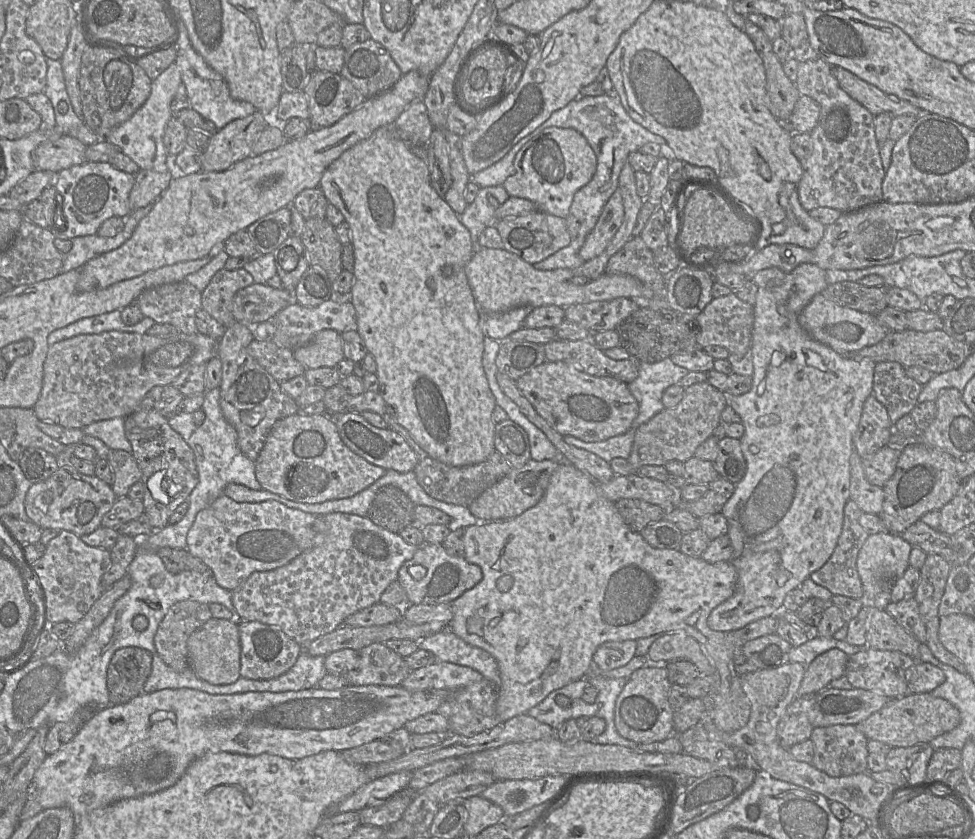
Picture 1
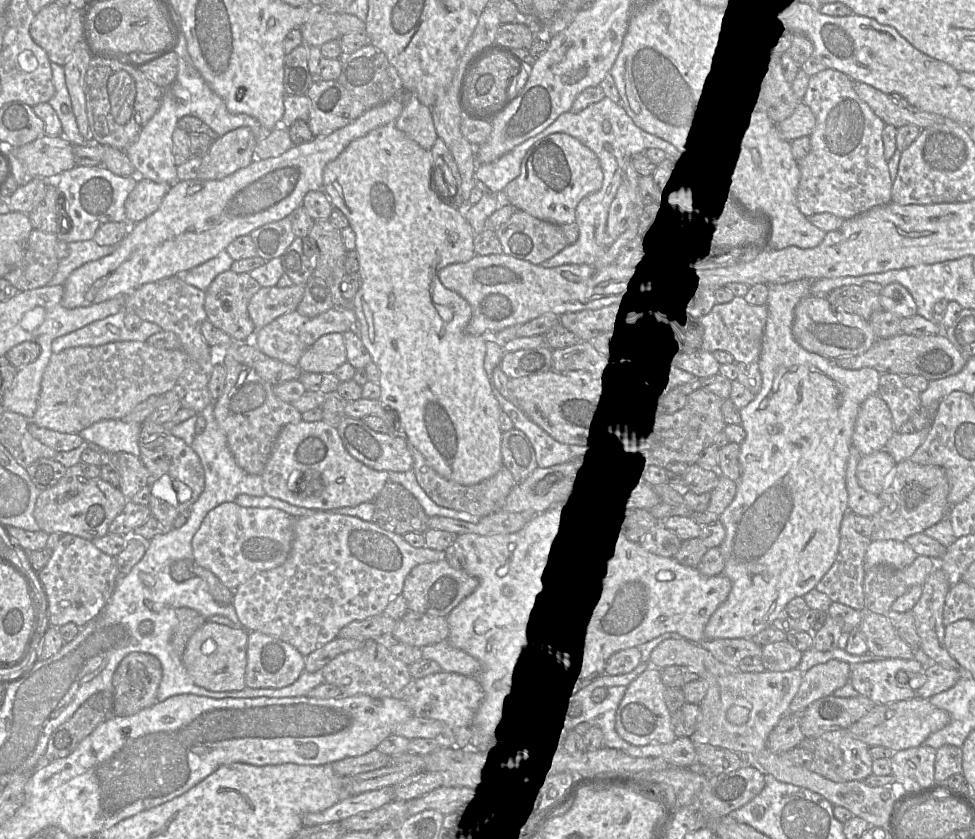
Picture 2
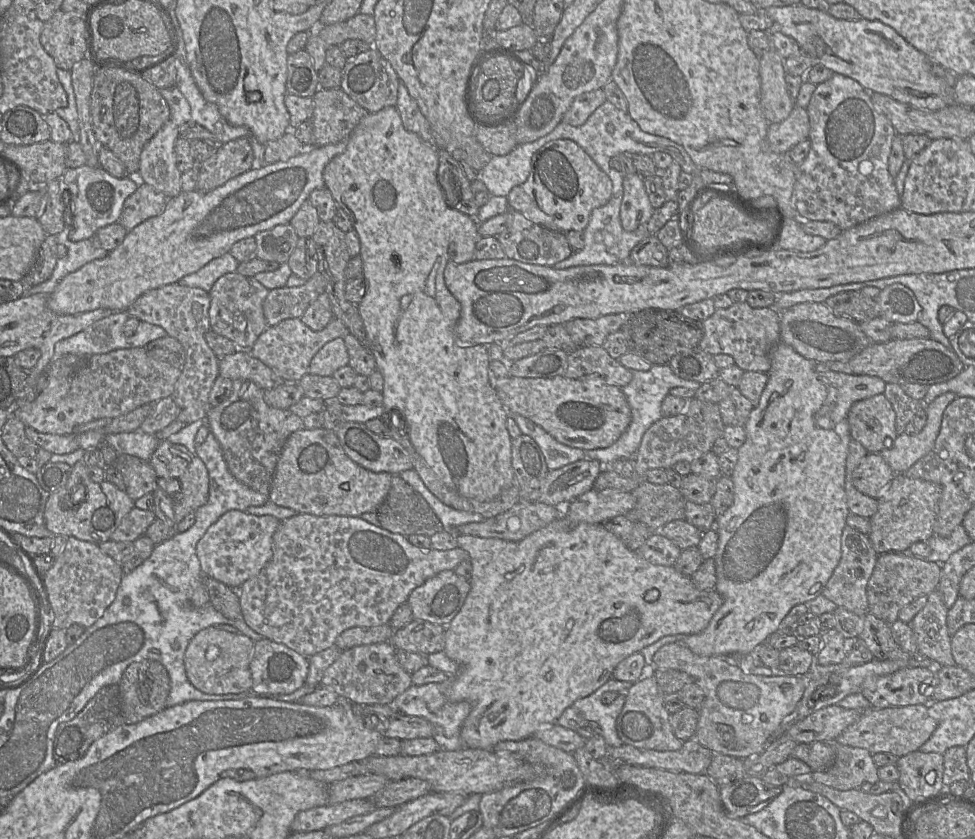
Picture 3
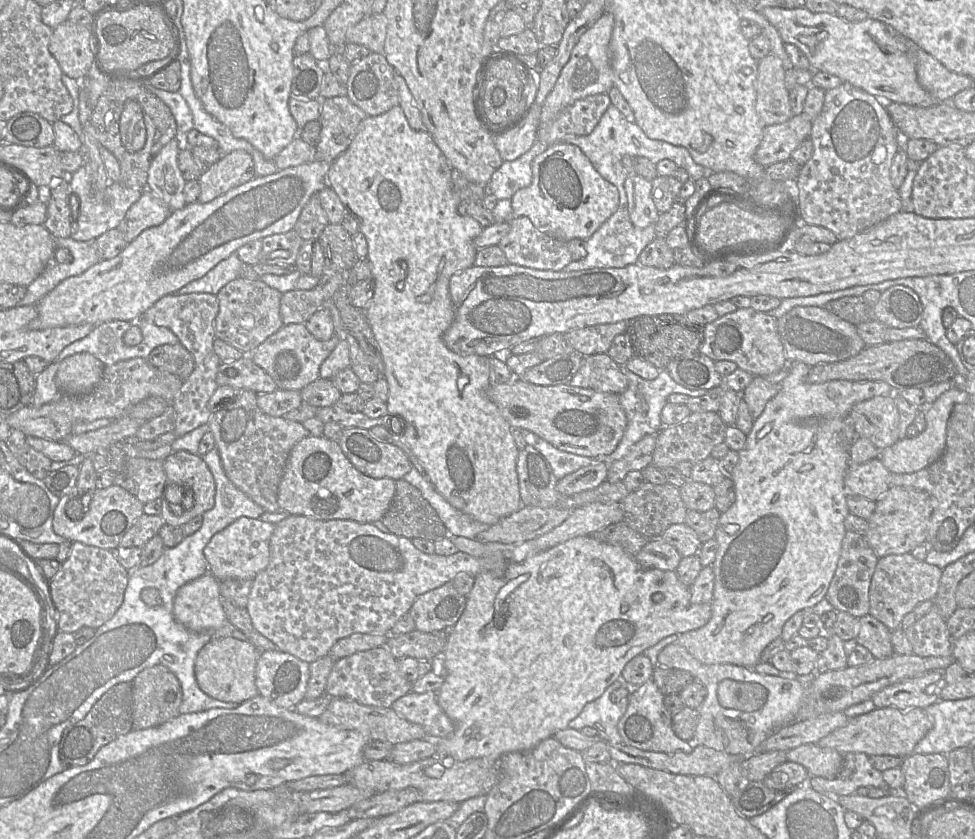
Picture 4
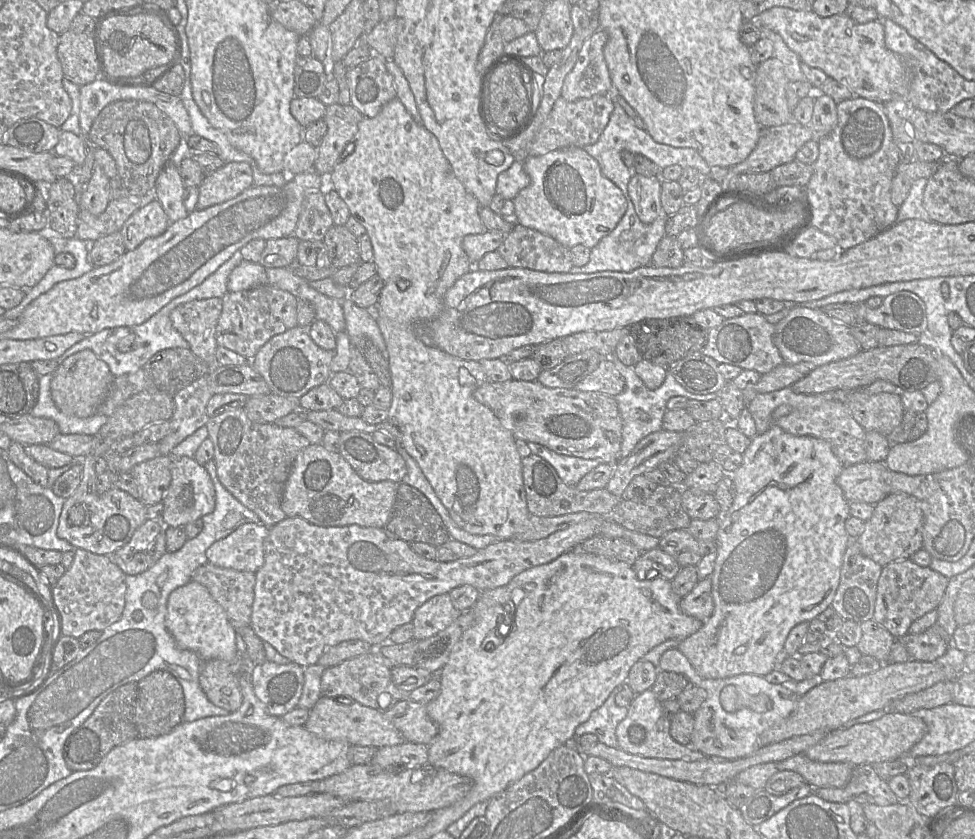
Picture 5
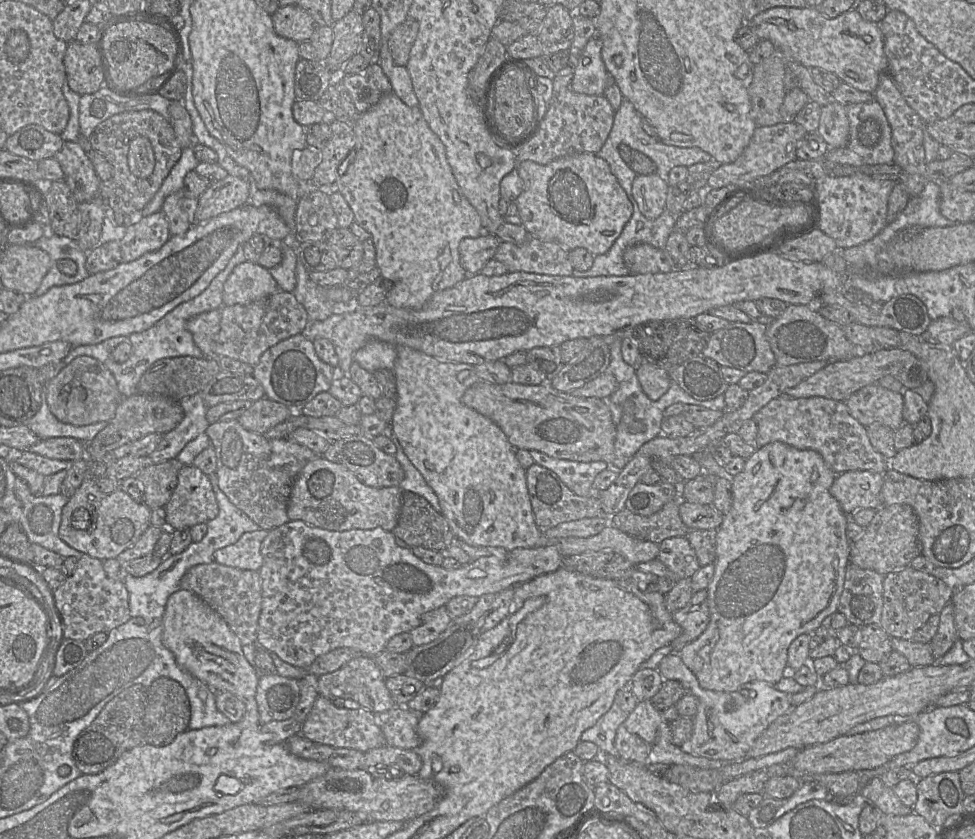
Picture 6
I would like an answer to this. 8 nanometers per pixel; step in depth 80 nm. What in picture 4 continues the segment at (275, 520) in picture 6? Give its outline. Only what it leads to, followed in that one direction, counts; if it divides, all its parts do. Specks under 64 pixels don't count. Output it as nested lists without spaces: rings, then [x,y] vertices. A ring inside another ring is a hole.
[[[240,390],[238,397],[229,405],[213,413],[208,421],[209,431],[214,436],[224,472],[228,479],[264,512],[280,510],[277,496],[292,448],[310,435],[300,422],[273,417],[260,410],[256,392]]]

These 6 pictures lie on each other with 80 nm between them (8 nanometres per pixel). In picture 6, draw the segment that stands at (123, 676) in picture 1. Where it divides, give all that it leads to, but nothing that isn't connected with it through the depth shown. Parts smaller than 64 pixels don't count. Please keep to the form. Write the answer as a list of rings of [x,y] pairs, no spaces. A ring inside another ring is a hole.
[[[160,677],[146,689],[143,725],[146,743],[166,746],[188,730],[190,703],[184,688],[176,681]]]

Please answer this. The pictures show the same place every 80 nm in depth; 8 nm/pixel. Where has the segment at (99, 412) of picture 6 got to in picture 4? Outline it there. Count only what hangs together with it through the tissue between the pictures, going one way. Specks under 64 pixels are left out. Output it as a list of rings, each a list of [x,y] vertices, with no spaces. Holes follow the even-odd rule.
[[[78,353],[59,363],[56,385],[63,394],[81,396],[100,382],[105,365],[90,353]]]

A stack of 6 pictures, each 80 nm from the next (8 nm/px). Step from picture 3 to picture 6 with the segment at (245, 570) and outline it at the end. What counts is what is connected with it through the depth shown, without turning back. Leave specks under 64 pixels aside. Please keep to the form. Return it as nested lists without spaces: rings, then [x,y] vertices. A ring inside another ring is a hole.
[[[264,529],[244,533],[236,543],[216,550],[214,562],[242,570],[259,571],[263,563],[261,545],[267,534],[268,531]]]

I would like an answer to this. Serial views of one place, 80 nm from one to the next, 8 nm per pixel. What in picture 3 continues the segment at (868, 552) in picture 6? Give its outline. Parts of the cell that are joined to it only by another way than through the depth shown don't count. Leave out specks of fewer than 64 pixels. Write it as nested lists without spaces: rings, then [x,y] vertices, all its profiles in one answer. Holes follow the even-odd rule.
[[[895,474],[891,483],[878,498],[877,512],[870,518],[870,541],[878,555],[886,552],[909,553],[910,546],[919,541],[928,541],[933,535],[933,526],[939,511],[941,488],[921,479]]]

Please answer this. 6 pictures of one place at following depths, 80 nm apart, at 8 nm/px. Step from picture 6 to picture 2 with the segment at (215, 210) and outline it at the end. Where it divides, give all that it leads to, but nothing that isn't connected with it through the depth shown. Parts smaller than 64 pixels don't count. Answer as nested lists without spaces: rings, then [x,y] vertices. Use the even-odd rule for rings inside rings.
[[[240,127],[213,140],[211,148],[202,158],[198,178],[220,180],[254,160],[256,138],[248,127]]]

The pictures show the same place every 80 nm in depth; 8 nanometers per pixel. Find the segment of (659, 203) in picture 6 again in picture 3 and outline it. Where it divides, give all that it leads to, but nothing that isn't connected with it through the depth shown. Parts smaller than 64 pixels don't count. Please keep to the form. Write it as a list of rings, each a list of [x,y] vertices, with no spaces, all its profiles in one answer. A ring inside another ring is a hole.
[[[637,173],[627,175],[623,181],[624,195],[620,207],[622,228],[633,232],[642,224],[647,224],[653,215],[651,205],[645,189],[644,179]]]

